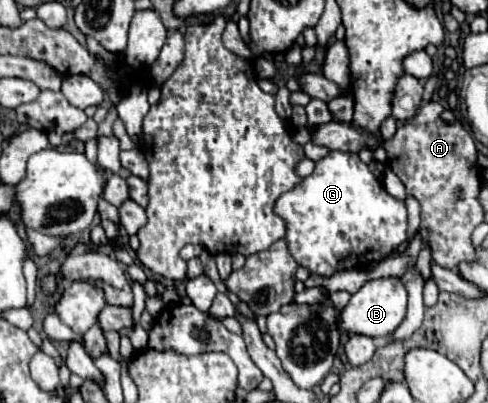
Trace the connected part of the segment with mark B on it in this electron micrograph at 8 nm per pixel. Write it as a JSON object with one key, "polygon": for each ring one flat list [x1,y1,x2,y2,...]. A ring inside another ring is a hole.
{"polygon":[[380,278,366,282,356,294,352,294,350,302,340,310,338,330,346,334,362,334,370,338,390,336,406,314,406,288,398,278]]}

